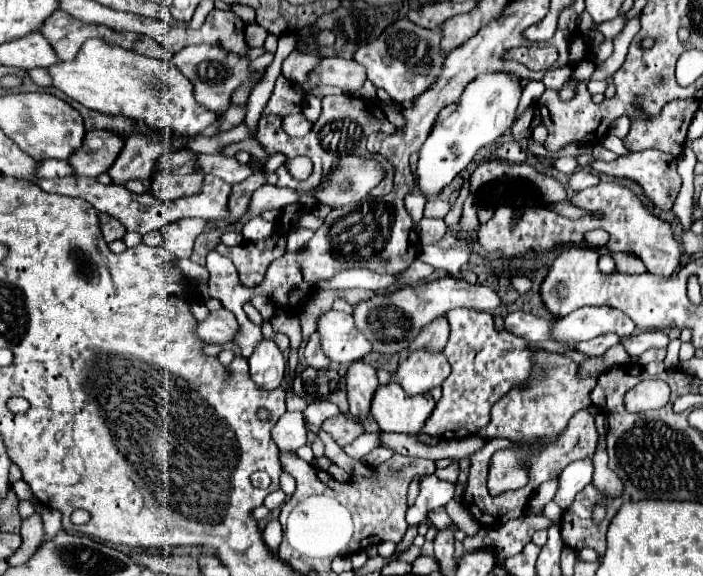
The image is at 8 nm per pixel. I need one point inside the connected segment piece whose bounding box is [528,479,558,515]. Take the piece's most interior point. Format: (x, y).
(544, 493)

